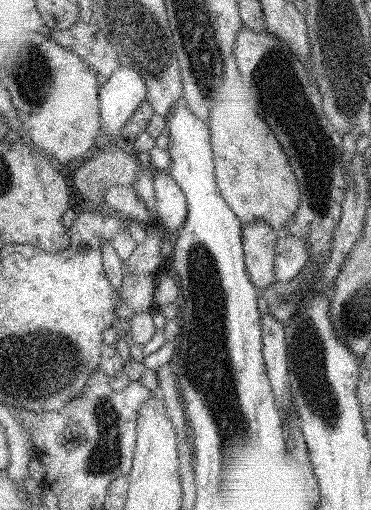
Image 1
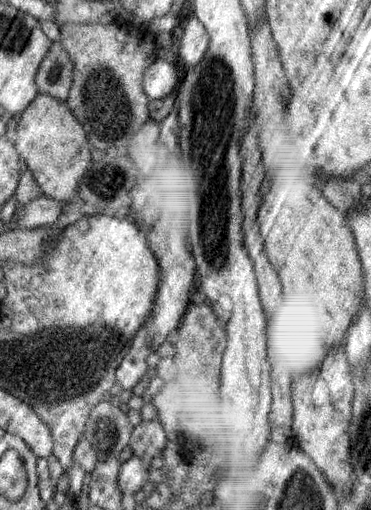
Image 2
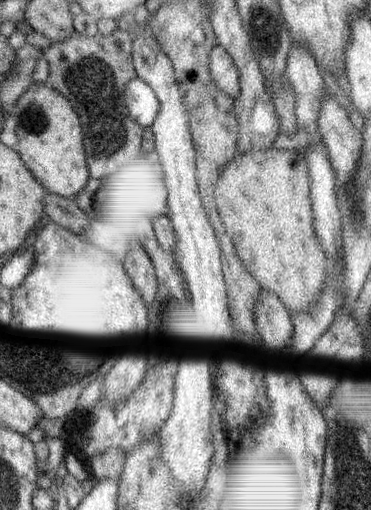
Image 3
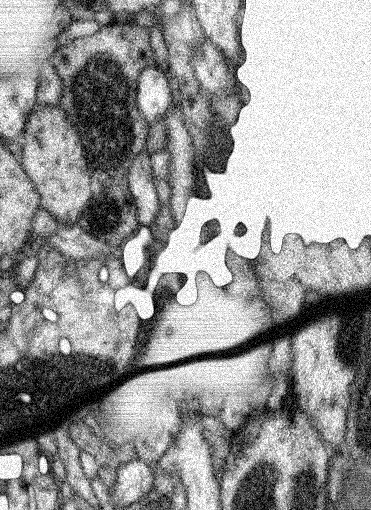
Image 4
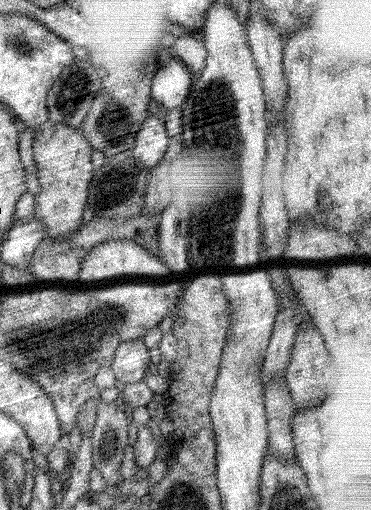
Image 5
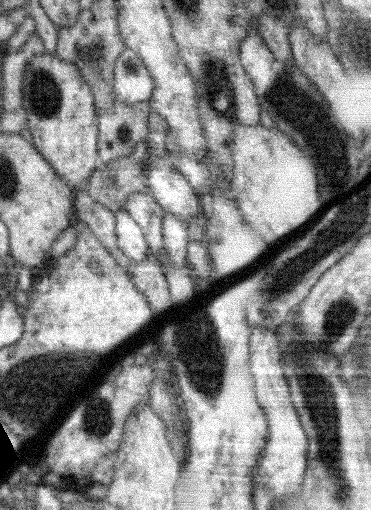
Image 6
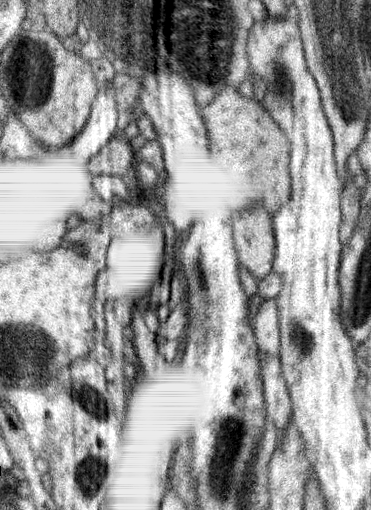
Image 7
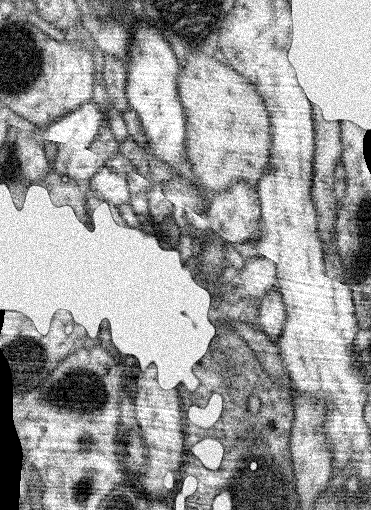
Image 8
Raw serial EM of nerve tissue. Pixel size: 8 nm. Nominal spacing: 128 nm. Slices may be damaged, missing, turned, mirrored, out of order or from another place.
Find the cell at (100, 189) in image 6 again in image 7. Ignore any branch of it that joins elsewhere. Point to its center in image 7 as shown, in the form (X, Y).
(114, 158)

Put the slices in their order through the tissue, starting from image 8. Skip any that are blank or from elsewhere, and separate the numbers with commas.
8, 7, 1, 6, 3, 4, 2, 5

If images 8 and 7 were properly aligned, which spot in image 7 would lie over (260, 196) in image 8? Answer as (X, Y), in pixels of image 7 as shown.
(272, 199)

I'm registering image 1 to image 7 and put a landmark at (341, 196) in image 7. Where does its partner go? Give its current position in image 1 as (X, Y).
(336, 194)

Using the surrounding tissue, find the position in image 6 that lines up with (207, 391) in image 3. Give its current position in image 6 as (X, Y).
(187, 404)

